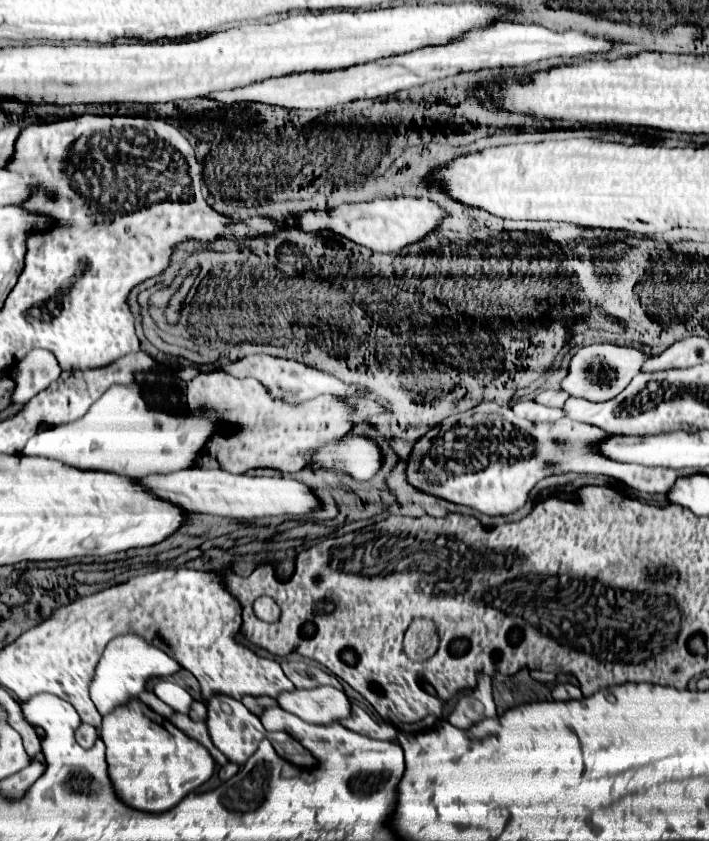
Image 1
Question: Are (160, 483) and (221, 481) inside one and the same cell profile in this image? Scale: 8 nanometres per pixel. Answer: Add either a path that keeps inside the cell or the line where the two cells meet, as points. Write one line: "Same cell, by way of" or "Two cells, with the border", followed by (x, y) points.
Same cell, by way of (191, 479)

